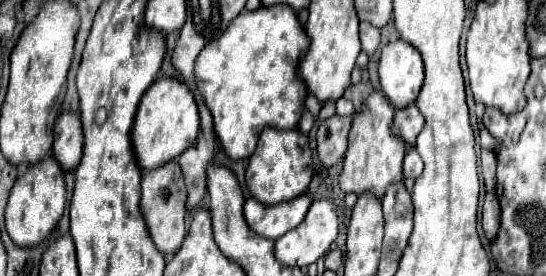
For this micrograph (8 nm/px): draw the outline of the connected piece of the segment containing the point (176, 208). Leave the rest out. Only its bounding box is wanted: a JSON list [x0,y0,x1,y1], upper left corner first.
[141,160,187,254]

